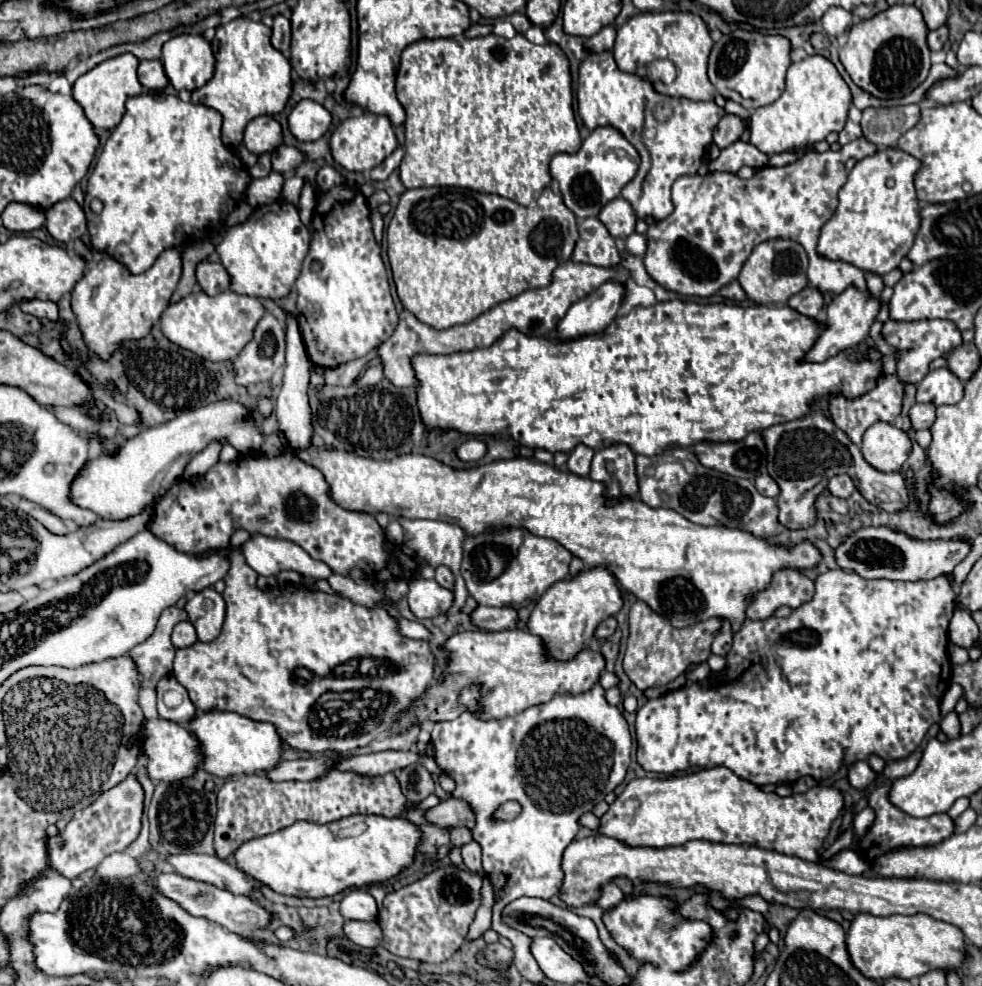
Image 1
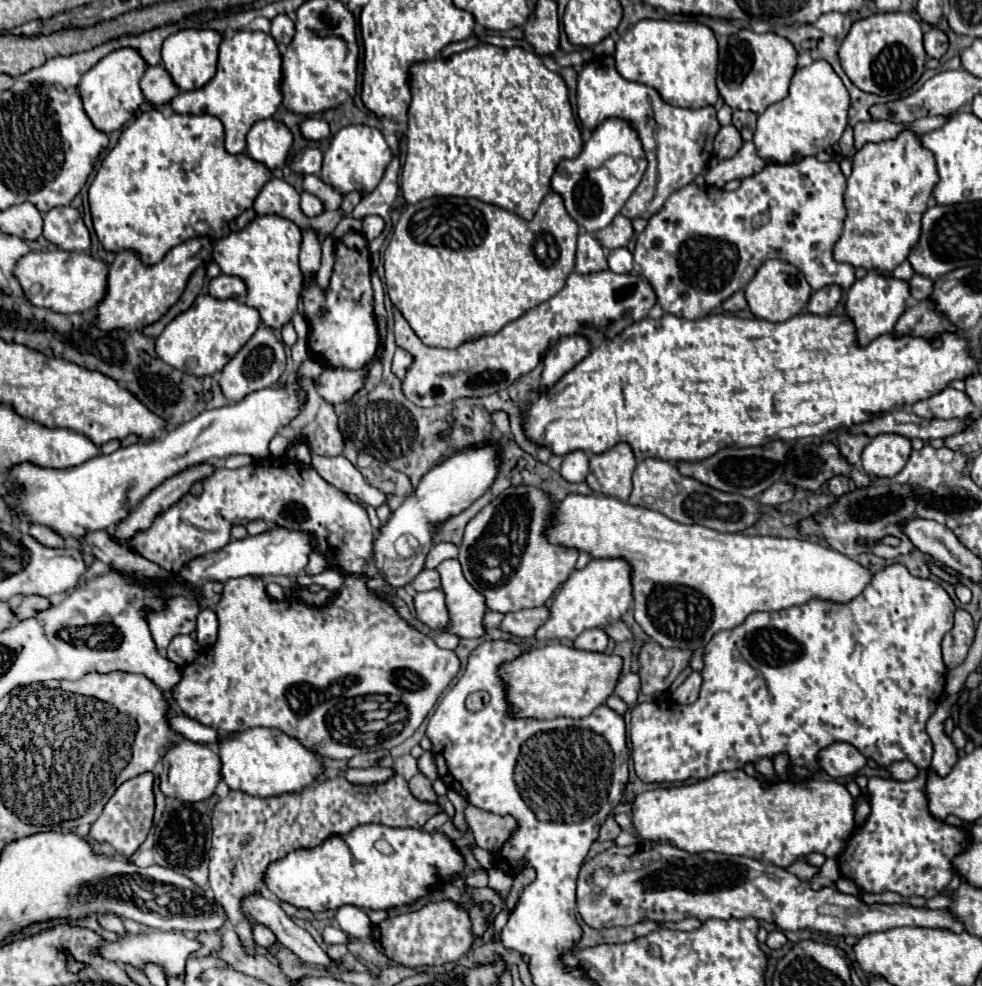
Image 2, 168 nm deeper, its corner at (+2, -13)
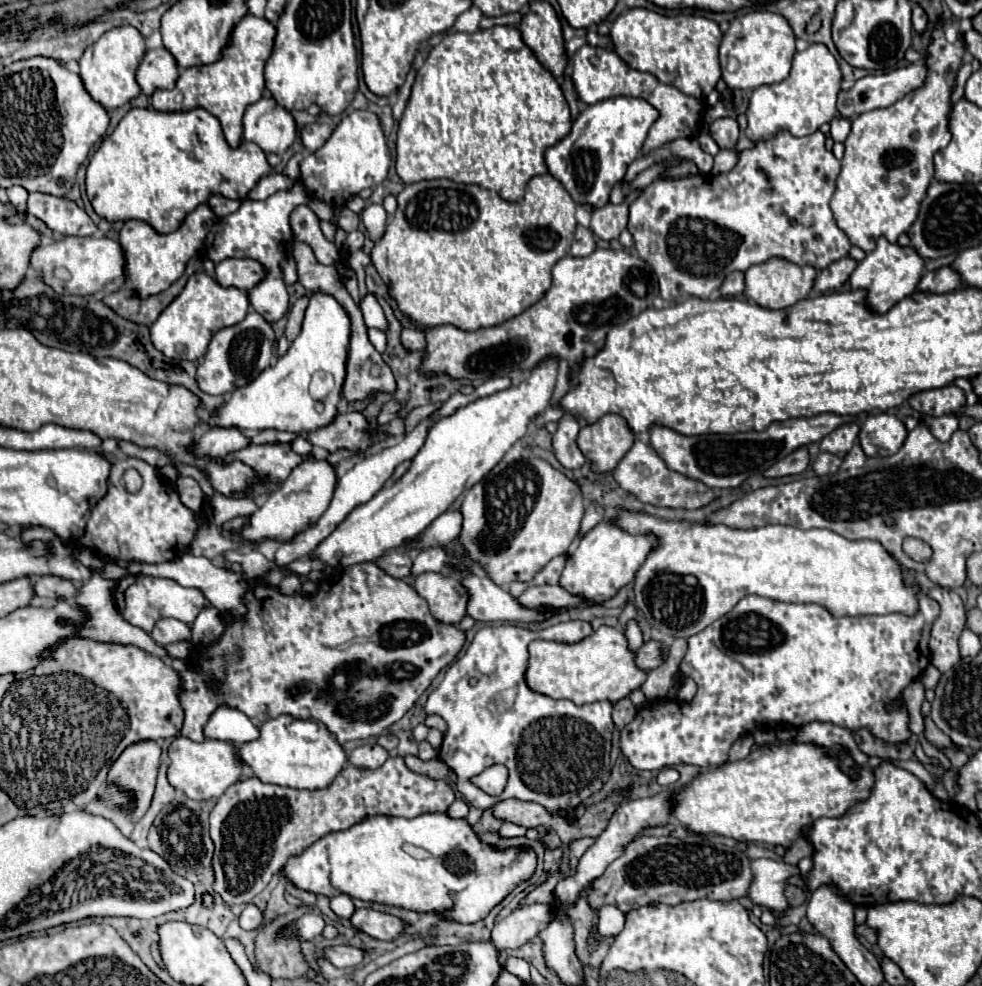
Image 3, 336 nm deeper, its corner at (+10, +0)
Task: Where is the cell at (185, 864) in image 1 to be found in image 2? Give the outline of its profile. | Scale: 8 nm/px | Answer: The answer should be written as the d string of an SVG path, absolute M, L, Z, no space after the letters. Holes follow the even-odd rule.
M250 894L242 898L242 912L254 922L270 928L276 940L292 950L300 960L310 964L322 964L326 968L332 968L332 964L336 964L336 960L330 960L328 954L314 942L314 938L304 928L296 926L292 918L286 916L278 900L264 898L262 894Z

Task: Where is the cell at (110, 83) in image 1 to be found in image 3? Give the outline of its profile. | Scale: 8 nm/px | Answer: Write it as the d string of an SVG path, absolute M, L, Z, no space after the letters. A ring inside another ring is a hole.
M132 25L114 27L106 31L94 45L90 45L80 59L80 77L92 99L102 103L106 109L116 109L126 105L130 99L138 97L140 87L136 81L136 69L144 53L146 53L146 39Z

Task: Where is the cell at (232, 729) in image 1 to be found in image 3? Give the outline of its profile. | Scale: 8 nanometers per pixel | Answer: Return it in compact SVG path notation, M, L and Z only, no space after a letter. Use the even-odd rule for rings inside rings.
M280 715L260 725L260 737L238 749L238 757L260 781L294 789L326 789L348 763L348 753L326 725L290 715Z

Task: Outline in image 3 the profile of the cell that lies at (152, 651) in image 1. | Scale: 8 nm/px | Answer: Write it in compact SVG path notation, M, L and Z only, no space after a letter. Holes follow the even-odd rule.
M128 575L116 583L114 589L114 601L124 619L136 627L142 627L144 631L152 631L154 623L160 617L174 617L186 625L190 625L202 607L208 605L208 599L202 595L202 591L194 587L182 587L180 583L174 583L172 579L158 579L150 575Z

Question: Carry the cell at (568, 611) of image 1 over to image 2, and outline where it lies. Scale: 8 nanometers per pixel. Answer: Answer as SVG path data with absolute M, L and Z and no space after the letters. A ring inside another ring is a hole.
M590 560L586 568L576 570L554 596L550 616L536 632L536 640L574 642L584 630L618 622L632 604L630 566L624 560Z

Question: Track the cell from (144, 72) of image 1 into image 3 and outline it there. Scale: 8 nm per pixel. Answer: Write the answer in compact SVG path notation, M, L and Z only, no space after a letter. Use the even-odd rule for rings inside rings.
M160 47L146 51L138 67L136 79L142 87L142 93L150 97L156 89L172 89L178 81L178 75L180 75L180 67L174 55L170 55L166 47Z

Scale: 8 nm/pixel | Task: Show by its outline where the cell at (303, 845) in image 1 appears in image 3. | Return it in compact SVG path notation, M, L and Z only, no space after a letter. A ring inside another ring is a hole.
M436 811L436 813L418 815L414 819L374 815L346 831L328 833L326 837L310 845L302 855L292 857L288 865L284 867L284 875L296 887L306 889L316 895L336 897L338 893L346 893L362 901L396 905L396 907L410 909L416 913L436 913L446 921L470 925L470 923L482 921L520 883L528 881L536 871L536 863L538 863L538 855L532 849L520 849L520 847L498 849L494 845L486 845L466 819L452 819L446 813ZM404 845L420 847L428 851L428 857L416 859L404 851Z

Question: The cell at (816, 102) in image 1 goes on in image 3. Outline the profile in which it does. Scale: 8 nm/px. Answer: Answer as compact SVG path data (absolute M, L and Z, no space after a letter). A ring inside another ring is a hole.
M812 43L808 49L794 55L788 79L774 85L762 85L752 91L750 105L746 109L746 137L756 143L762 139L770 139L784 127L790 129L790 133L796 137L814 133L822 123L830 123L836 117L836 97L840 91L840 81L842 73L834 55L826 45Z

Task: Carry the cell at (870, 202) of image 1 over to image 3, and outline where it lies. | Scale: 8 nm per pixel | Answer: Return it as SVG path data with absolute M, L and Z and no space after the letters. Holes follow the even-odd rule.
M936 23L936 27L930 33L930 45L926 47L926 83L918 87L918 91L910 91L910 95L902 97L898 103L892 103L890 107L868 111L866 115L858 115L852 119L852 129L848 139L844 141L844 159L842 159L842 171L836 181L836 193L832 199L832 213L836 217L838 227L848 235L850 243L860 247L862 251L870 253L876 247L876 241L880 237L886 237L890 243L896 243L900 233L906 233L914 219L918 217L918 207L922 199L926 197L928 185L934 177L934 153L948 145L950 141L950 107L952 107L952 89L956 83L956 73L962 65L966 43L962 35L956 43L948 43L944 37L944 23Z

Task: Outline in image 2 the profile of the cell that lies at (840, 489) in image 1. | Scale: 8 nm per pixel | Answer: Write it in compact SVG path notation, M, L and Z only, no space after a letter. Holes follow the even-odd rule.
M834 476L830 482L828 482L828 490L832 496L844 496L846 492L850 492L850 480L844 478L844 476Z

